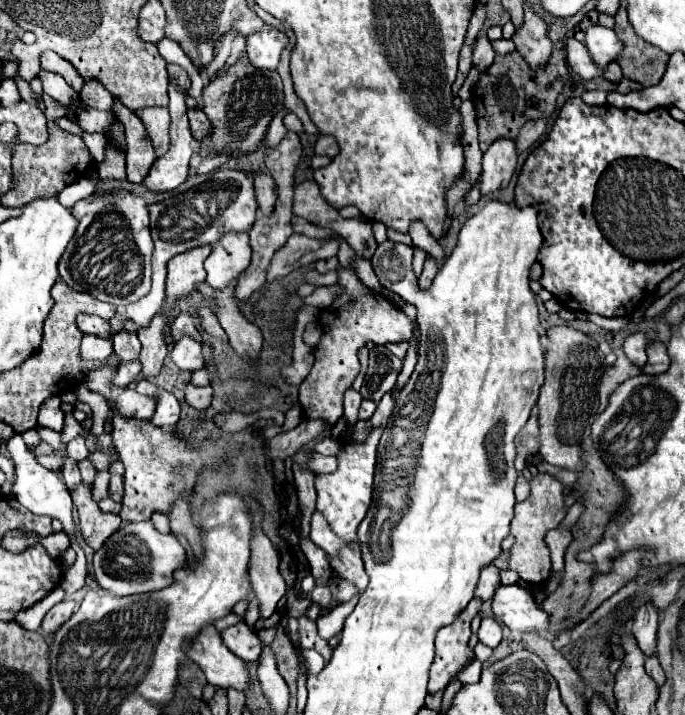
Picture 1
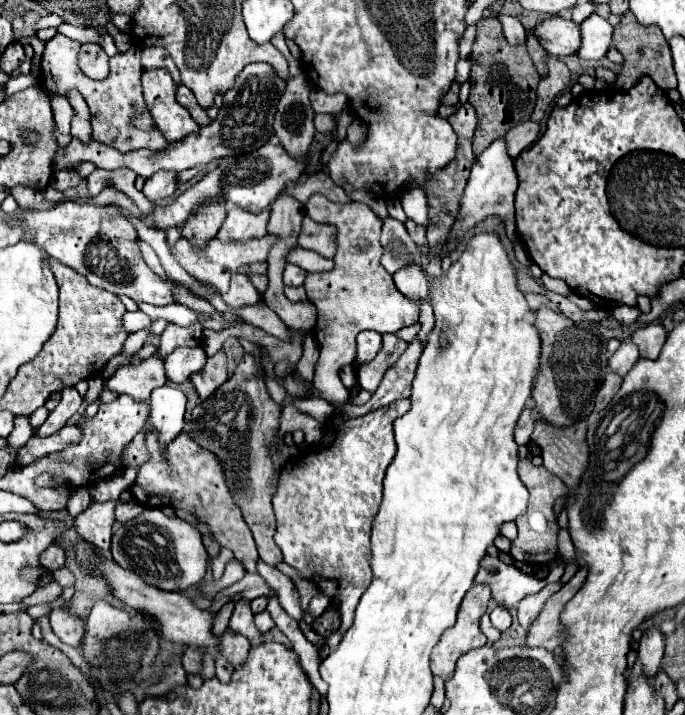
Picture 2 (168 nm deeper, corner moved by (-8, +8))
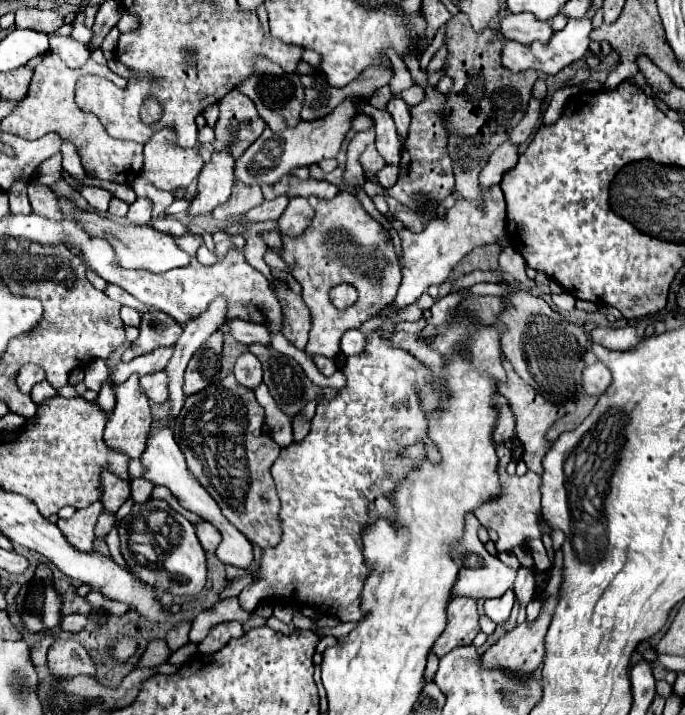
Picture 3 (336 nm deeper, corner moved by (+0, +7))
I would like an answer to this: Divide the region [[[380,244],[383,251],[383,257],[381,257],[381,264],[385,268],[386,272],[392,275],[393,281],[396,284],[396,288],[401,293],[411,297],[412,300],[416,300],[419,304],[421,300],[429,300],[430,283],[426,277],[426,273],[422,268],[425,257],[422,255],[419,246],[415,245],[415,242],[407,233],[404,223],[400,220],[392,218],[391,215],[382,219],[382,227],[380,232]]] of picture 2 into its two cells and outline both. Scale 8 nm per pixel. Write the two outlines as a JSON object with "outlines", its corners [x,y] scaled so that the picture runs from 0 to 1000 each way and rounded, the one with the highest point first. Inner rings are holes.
{"outlines":[[[[571,301],[558,306],[555,341],[561,347],[556,369],[571,385],[601,368],[616,372],[622,364],[612,344],[606,343],[594,326],[590,312],[572,305]]],[[[609,368],[597,369],[582,376],[572,387],[578,403],[594,415],[612,425],[615,420],[626,420],[628,396],[616,372]]]]}

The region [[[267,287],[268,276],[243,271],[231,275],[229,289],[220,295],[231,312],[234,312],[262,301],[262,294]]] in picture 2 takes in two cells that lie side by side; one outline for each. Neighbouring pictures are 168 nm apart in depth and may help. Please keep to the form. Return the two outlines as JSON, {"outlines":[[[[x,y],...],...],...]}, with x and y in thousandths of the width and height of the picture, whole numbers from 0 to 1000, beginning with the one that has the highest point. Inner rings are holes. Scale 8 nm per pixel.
{"outlines":[[[[358,379],[337,385],[334,404],[321,413],[326,422],[337,432],[337,436],[369,428],[382,421],[382,413],[378,413],[369,396],[365,396]]],[[[361,380],[365,396],[369,396],[371,403],[374,403],[378,413],[387,410],[391,401],[391,386],[387,383],[372,383],[368,380]]]]}

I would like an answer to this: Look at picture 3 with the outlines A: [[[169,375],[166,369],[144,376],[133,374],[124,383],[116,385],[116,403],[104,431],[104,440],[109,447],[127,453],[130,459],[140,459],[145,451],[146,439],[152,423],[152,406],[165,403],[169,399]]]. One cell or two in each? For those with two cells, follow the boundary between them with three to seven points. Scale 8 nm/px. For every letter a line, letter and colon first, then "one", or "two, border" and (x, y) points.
A: two, border (140, 376), (140, 386), (152, 405)

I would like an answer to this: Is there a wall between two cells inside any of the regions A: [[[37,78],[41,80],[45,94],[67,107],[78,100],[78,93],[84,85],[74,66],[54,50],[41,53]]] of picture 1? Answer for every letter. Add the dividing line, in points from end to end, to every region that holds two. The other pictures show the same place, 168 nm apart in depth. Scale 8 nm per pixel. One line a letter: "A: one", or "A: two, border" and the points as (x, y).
A: two, border (40, 69), (57, 73), (77, 93)

